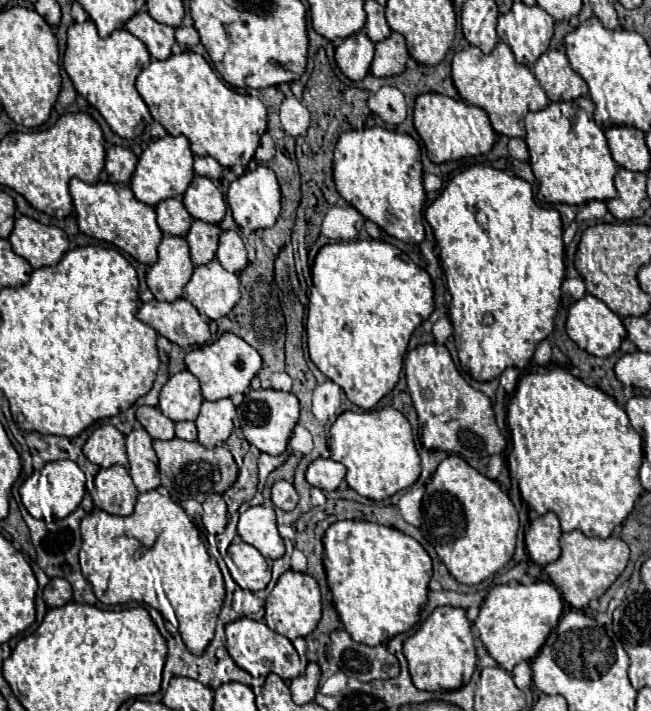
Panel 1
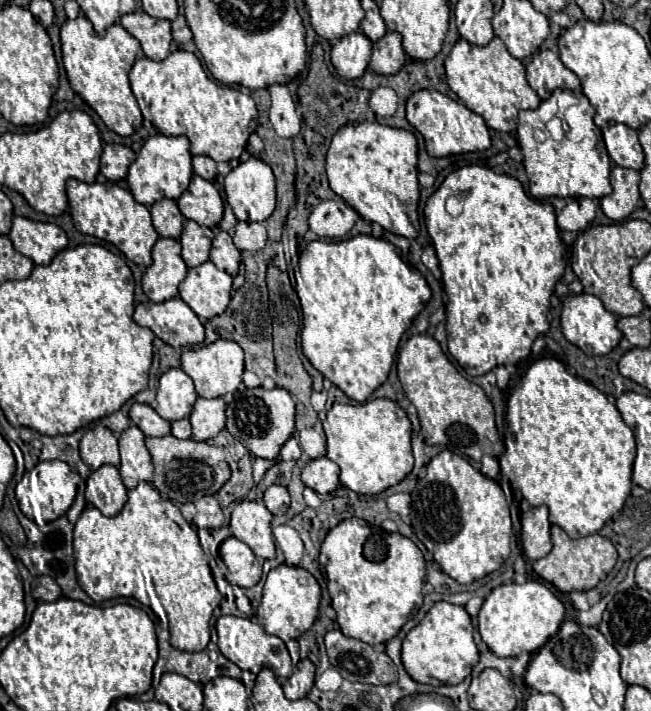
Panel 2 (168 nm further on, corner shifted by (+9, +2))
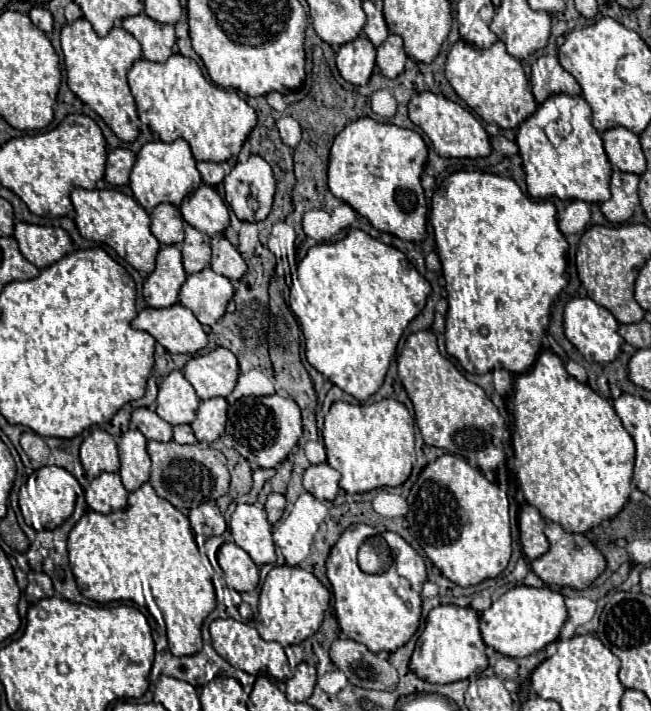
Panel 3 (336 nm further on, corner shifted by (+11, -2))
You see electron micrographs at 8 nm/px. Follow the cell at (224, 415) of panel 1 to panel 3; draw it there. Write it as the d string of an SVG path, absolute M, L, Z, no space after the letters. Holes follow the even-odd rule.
M209 398L203 400L197 412L197 418L193 420L191 428L195 432L195 438L199 442L213 444L225 430L227 422L227 402L225 398Z

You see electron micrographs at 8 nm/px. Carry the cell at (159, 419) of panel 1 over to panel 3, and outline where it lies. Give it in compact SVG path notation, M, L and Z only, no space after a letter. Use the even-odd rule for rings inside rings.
M137 408L131 414L131 426L143 432L147 440L157 442L169 442L173 438L173 426L167 424L163 418L157 416L157 412L149 408Z

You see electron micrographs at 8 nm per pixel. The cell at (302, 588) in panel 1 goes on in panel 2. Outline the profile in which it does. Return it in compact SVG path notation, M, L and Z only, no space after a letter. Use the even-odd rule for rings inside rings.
M281 564L269 572L263 586L263 600L257 608L256 618L250 619L265 628L267 634L279 636L281 640L287 642L291 638L299 638L305 630L313 626L319 610L319 600L321 600L321 588L307 570L299 566Z

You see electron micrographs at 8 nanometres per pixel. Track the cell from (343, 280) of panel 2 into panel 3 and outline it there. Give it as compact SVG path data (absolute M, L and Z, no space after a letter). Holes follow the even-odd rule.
M357 228L349 230L345 238L337 242L315 244L298 265L294 249L287 259L292 277L289 306L305 336L305 354L309 364L353 398L361 402L367 400L383 384L403 330L425 308L431 284L417 272L403 252Z

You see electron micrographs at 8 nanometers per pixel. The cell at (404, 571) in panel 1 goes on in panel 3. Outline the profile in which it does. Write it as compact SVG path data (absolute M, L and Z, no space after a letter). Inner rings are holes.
M365 524L349 526L327 558L327 578L335 594L335 614L345 636L365 644L371 652L395 652L411 640L421 618L421 588L427 580L423 558L395 532L385 532L391 544L393 564L383 574L365 574L357 564L359 546L371 538L375 528Z

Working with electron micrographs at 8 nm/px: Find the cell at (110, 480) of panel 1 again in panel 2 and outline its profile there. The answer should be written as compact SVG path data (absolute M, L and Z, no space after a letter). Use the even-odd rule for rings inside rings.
M101 466L87 478L85 498L105 516L117 516L127 502L127 488L121 482L119 470L115 466Z

